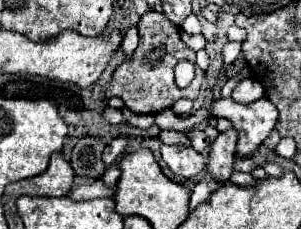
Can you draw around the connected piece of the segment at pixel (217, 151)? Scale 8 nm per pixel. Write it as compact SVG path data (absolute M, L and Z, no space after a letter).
M229 128L217 136L217 140L209 146L209 164L207 170L217 176L217 180L227 182L233 172L233 156L237 146L237 130Z

